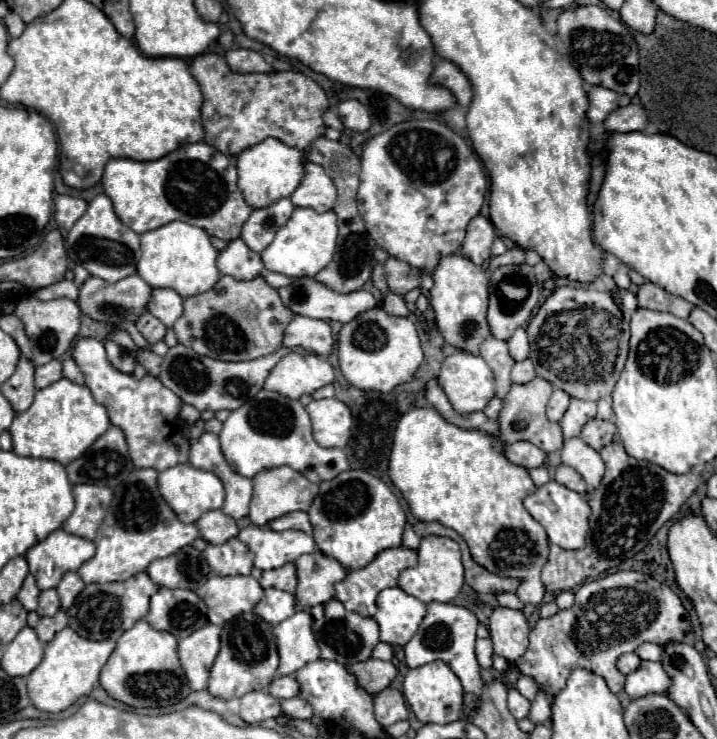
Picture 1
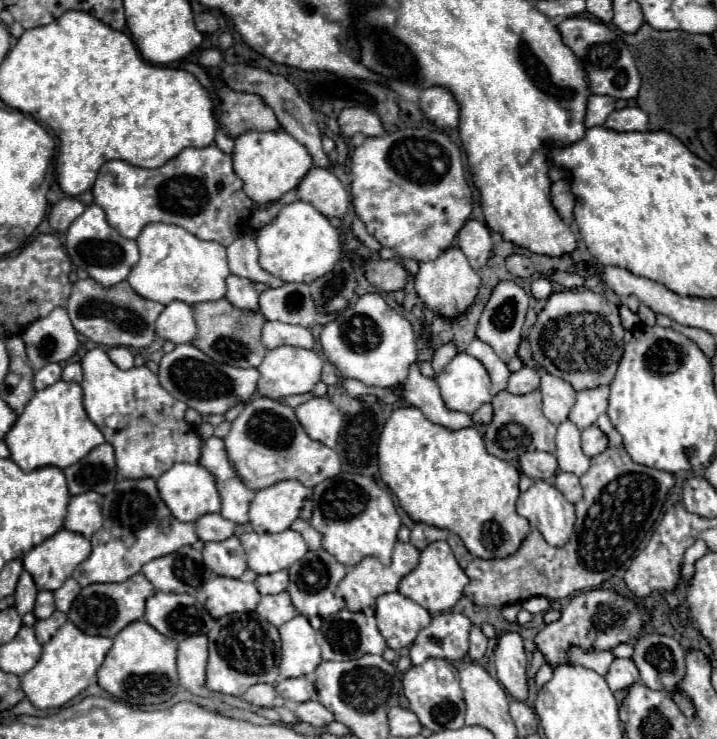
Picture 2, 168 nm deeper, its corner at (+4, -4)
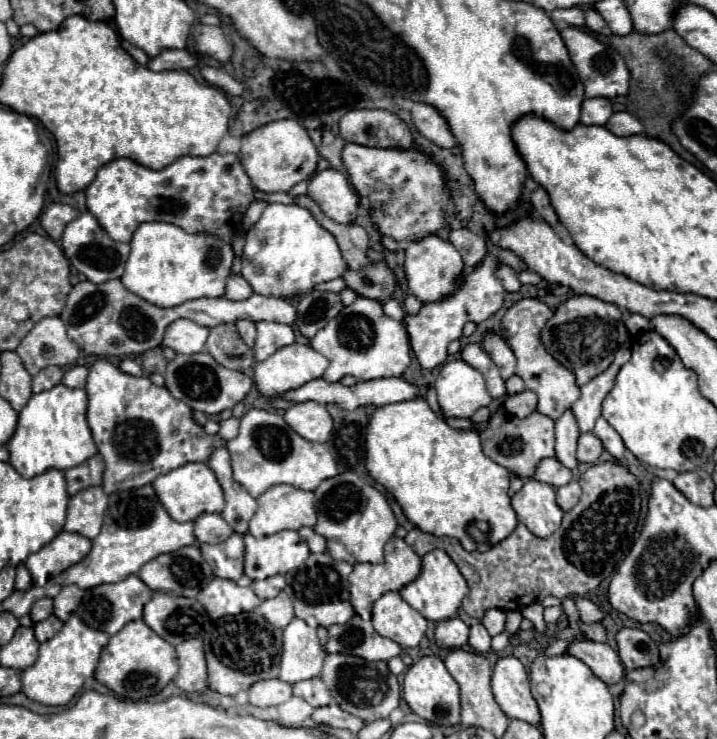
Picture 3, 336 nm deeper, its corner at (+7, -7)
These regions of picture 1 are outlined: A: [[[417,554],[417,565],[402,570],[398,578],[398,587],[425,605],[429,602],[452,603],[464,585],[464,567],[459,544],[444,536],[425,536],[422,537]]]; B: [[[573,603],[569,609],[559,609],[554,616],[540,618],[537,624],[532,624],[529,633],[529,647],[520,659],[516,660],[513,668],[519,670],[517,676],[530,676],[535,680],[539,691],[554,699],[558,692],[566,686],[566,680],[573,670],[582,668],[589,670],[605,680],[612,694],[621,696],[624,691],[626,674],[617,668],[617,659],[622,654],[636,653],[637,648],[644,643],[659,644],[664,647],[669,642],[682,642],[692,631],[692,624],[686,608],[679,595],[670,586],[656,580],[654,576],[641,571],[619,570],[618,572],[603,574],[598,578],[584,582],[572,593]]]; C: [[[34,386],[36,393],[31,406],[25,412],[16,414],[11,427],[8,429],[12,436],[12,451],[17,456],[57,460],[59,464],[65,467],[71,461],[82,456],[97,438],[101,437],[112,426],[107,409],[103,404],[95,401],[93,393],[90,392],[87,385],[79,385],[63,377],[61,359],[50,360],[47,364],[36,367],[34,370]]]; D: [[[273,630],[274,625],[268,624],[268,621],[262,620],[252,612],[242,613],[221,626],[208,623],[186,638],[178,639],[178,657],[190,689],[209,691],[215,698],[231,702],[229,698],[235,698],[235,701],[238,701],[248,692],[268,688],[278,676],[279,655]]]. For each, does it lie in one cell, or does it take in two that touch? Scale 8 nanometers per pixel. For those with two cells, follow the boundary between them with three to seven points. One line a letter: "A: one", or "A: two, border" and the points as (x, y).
A: one
B: one
C: two, border (63, 378), (61, 377), (45, 387), (36, 389)
D: two, border (221, 626), (220, 645), (209, 670), (206, 690)

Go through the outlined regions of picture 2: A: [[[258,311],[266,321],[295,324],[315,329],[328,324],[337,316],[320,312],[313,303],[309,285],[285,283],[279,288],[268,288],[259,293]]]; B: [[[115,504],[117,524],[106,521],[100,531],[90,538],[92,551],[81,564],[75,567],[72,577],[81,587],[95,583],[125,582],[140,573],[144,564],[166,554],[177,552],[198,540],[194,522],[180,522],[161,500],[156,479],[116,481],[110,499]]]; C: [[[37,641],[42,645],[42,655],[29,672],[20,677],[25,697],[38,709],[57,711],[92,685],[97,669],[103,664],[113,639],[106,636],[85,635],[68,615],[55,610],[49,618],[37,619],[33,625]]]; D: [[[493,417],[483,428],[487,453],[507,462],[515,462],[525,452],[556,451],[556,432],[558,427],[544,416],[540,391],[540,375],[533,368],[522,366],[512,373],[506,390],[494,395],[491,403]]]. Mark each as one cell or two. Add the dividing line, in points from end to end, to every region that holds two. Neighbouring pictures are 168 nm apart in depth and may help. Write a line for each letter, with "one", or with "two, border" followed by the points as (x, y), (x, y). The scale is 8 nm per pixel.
A: one
B: one
C: two, border (67, 618), (55, 632), (42, 645)
D: two, border (539, 389), (537, 388), (520, 395), (506, 390)

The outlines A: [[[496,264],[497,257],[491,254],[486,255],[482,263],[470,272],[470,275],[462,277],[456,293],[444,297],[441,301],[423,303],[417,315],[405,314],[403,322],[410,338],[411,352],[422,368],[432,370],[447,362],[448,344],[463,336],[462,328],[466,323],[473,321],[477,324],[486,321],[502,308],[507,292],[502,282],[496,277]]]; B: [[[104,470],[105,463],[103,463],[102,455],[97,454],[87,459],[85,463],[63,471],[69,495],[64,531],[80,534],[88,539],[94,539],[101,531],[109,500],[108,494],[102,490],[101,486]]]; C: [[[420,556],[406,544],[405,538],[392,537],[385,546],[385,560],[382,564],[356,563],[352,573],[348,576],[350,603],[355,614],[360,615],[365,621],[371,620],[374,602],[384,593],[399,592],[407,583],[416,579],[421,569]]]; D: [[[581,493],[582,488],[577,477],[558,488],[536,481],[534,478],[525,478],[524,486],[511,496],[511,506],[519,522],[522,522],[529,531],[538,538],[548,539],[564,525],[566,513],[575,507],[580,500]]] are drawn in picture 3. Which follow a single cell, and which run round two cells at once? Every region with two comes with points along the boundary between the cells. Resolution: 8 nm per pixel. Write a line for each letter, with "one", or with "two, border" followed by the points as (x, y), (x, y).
A: one
B: two, border (100, 486), (89, 485), (76, 494), (69, 496)
C: one
D: two, border (555, 488), (555, 500), (566, 512)

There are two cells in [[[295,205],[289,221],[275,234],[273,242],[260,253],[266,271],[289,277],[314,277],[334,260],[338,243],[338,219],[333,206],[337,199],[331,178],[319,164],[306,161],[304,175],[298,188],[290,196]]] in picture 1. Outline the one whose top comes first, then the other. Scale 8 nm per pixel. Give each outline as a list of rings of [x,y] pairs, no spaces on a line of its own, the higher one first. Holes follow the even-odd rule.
[[[306,161],[303,179],[290,199],[295,207],[311,208],[320,213],[328,212],[335,205],[337,192],[324,169],[319,164]]]
[[[311,208],[293,209],[289,221],[275,234],[273,242],[260,253],[266,271],[289,277],[314,277],[334,260],[338,243],[338,219],[333,209],[316,212]]]

